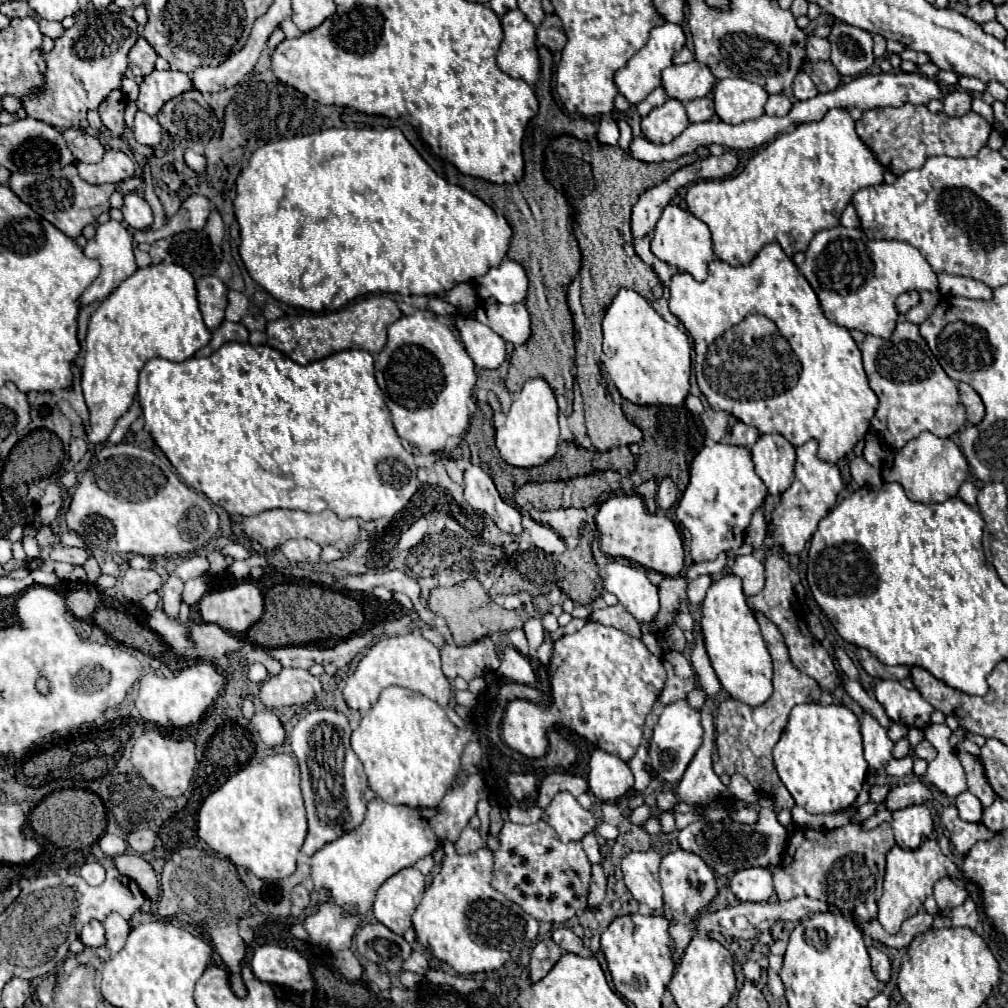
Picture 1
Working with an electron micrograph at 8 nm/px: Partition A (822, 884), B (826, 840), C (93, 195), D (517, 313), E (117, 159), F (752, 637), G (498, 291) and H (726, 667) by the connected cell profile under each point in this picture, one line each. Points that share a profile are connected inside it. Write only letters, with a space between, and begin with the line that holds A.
A B
C
D
E
F H
G

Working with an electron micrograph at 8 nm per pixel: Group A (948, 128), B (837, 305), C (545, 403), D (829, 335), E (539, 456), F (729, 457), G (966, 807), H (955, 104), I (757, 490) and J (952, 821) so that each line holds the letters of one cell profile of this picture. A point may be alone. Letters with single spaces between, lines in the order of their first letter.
A
B
C E
D
F I
G
H
J

